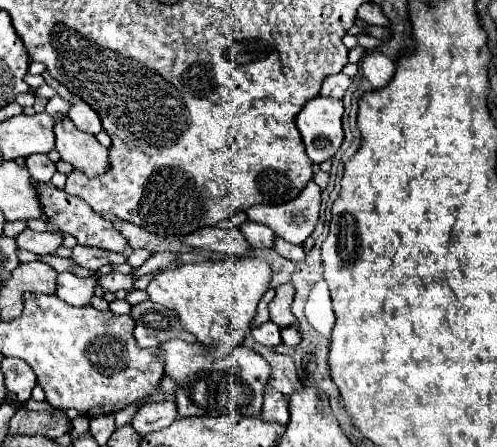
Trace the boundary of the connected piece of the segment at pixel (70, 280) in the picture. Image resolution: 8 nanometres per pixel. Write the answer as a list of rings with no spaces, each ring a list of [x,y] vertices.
[[[62,272],[58,274],[56,296],[68,302],[70,306],[90,306],[94,298],[94,286],[96,286],[94,278],[78,278],[70,272]]]

